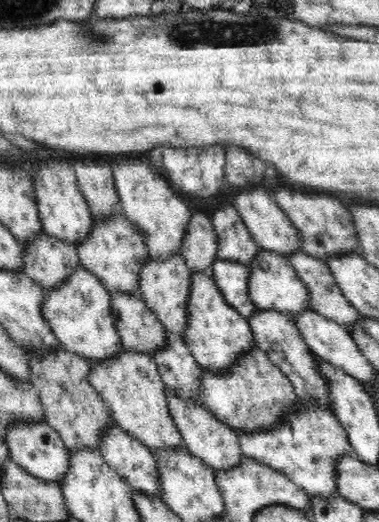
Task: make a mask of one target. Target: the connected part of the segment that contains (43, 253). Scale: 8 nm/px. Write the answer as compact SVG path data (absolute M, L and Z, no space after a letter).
M42 230L23 248L22 270L45 290L54 290L81 266L77 246Z

